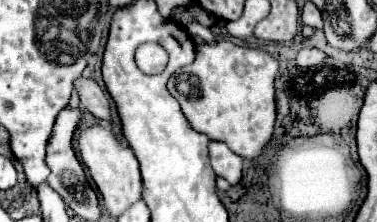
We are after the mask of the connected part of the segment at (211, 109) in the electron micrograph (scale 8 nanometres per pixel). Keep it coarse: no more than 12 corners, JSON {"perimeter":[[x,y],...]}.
{"perimeter":[[221,41],[169,81],[189,125],[257,159],[275,127],[269,53]]}

